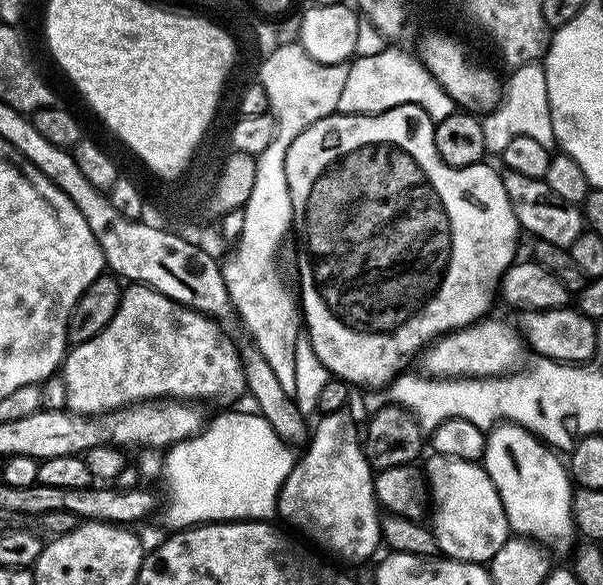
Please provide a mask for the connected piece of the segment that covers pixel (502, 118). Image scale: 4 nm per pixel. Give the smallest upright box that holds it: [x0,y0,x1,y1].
[482,62,555,154]

